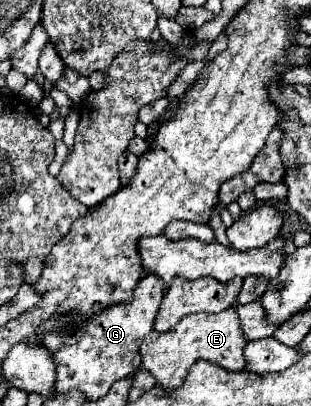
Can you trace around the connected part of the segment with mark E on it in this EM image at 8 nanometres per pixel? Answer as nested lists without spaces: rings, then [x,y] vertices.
[[[225,309],[219,315],[211,313],[195,313],[189,317],[183,317],[169,333],[149,333],[149,337],[143,339],[139,353],[143,359],[143,367],[157,379],[157,387],[161,389],[177,389],[185,375],[189,373],[189,367],[205,359],[213,365],[219,365],[227,371],[243,371],[245,359],[243,359],[243,347],[245,339],[241,333],[241,327],[237,323],[237,313],[235,309]]]

